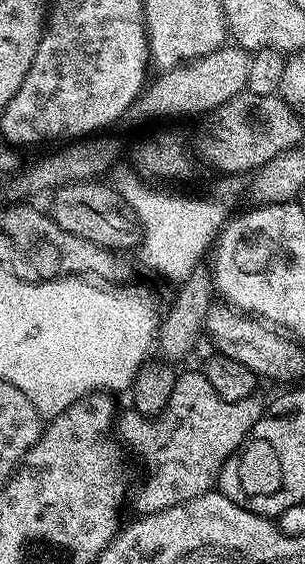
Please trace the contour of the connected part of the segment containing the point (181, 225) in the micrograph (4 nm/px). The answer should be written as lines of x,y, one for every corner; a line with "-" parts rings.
134,175
131,181
117,182
116,189
121,200
128,203
140,226
140,250
152,272
181,283
185,277
192,275
194,269
199,268
201,261
198,260
205,253
207,256
231,216
230,205
236,204
248,189
247,178
242,175
222,175
217,179
219,181
210,189
211,197
185,197
182,193
169,193
166,190
169,188
155,187
138,175

